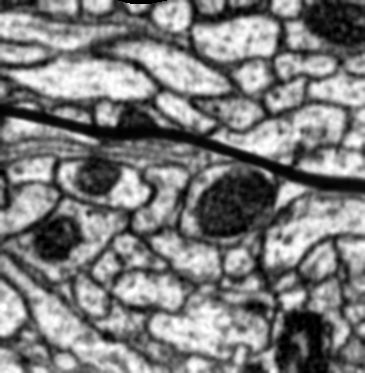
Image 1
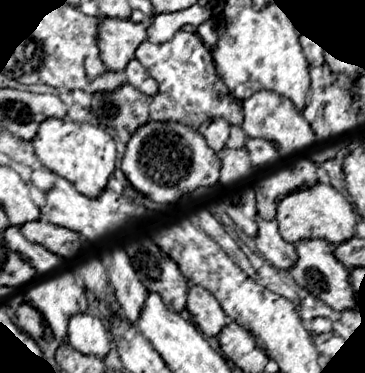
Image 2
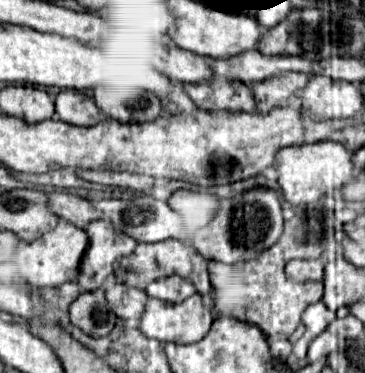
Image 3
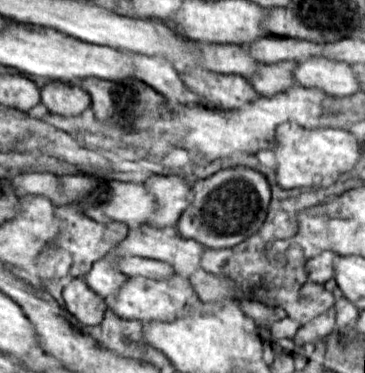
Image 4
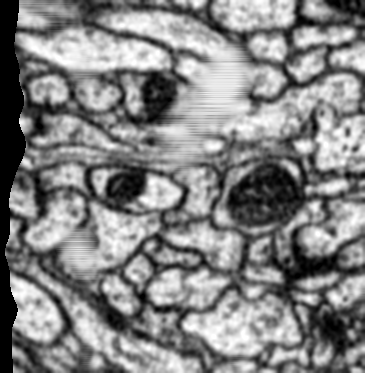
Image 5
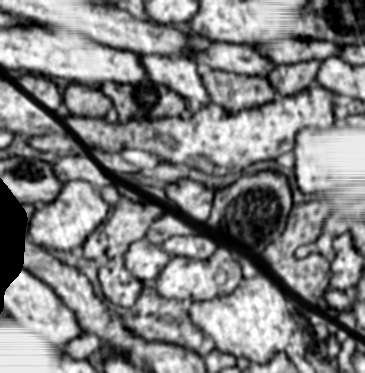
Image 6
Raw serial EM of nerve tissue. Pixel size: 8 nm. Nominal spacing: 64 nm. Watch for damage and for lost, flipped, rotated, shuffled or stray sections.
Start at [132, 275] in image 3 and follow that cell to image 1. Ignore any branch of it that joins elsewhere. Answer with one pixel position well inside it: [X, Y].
[197, 262]

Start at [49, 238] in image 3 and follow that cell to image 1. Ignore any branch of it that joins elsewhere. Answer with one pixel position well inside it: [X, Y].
[28, 204]

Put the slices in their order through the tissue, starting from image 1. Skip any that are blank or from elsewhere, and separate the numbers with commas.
1, 5, 4, 6, 2, 3

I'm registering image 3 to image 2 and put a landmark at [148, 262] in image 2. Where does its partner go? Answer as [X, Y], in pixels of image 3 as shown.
[139, 106]

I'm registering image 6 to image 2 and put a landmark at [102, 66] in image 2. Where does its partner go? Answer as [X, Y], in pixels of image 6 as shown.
[352, 235]

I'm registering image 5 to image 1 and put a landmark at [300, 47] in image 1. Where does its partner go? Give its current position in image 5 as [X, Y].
[325, 19]

